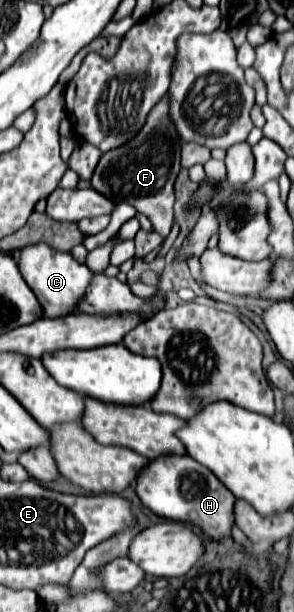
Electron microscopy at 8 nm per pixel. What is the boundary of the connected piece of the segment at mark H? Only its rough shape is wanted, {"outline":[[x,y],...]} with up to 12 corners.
{"outline":[[160,457],[136,481],[152,513],[212,541],[232,537],[236,497],[192,457]]}

